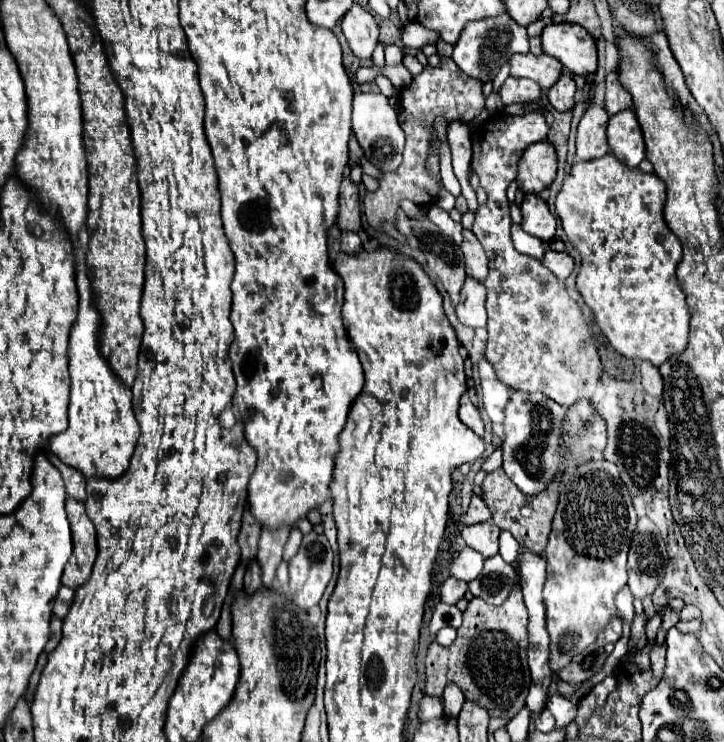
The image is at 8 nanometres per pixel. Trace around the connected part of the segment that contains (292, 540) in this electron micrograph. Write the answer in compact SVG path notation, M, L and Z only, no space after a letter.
M294 527L294 529L290 531L288 543L286 543L286 547L284 547L284 559L286 559L286 561L288 561L288 559L298 551L300 541L302 541L302 533L300 533L300 529L298 529L298 527Z

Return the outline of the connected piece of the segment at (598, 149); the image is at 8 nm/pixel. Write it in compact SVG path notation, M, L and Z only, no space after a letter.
M590 105L584 117L580 119L578 133L576 133L576 155L580 161L598 159L608 153L608 141L606 141L606 125L608 125L608 113L604 107Z

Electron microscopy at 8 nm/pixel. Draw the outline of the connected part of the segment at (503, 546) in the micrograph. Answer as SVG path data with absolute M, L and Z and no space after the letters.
M502 531L500 533L500 557L506 561L506 563L514 563L516 561L516 555L518 555L518 543L516 539L508 533L508 531Z

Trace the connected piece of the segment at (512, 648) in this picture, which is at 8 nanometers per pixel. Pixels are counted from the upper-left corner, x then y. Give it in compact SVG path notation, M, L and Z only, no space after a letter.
M518 579L514 581L514 589L510 591L508 599L494 607L488 605L482 599L472 599L468 603L468 609L464 611L464 621L458 627L458 635L450 647L442 647L436 641L428 647L426 653L426 695L436 695L442 697L444 687L452 681L456 683L466 699L474 699L478 705L482 705L490 717L502 717L502 719L512 719L526 703L528 687L530 687L530 671L528 671L528 661L526 661L526 647L528 647L528 611L522 601L522 589Z

